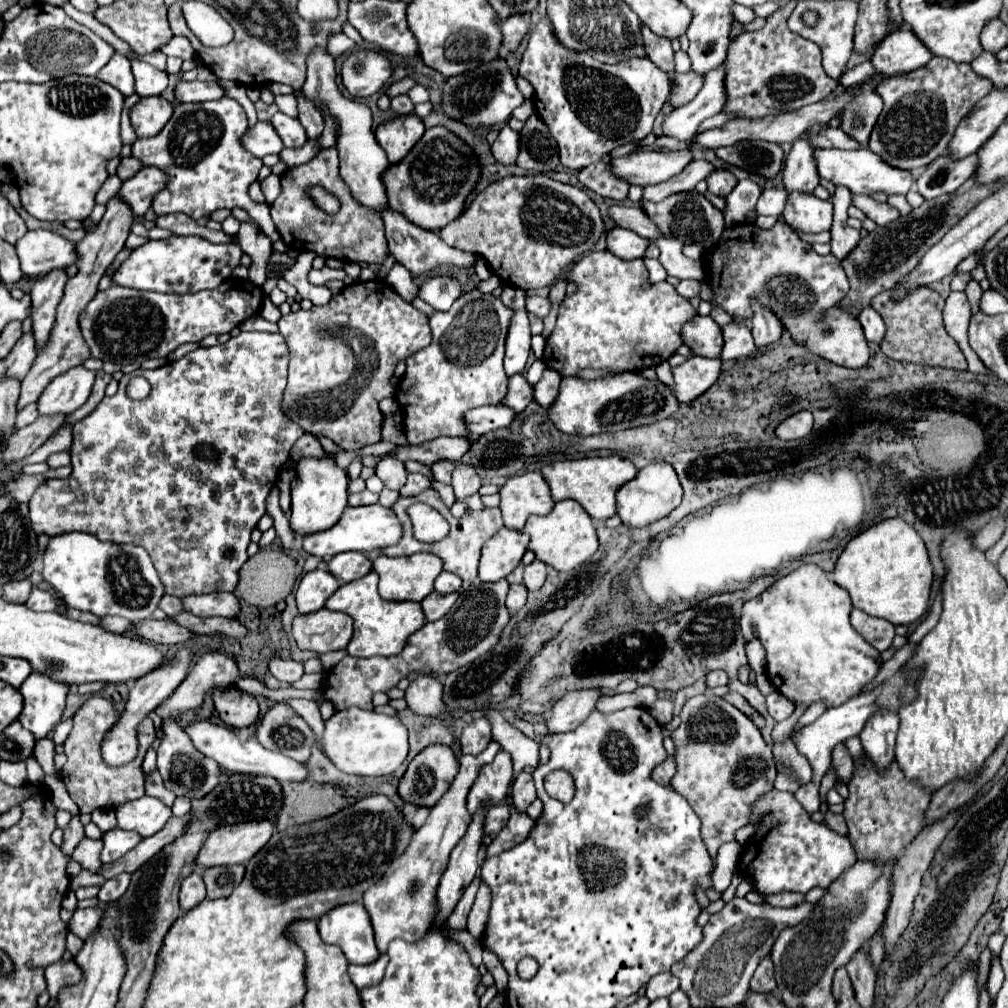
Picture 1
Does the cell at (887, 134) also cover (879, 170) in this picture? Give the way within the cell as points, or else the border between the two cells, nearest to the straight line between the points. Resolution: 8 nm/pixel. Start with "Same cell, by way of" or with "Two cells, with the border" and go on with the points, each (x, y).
Two cells, with the border (867, 147), (872, 152), (882, 156), (888, 164), (916, 174)

